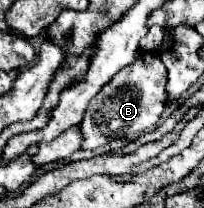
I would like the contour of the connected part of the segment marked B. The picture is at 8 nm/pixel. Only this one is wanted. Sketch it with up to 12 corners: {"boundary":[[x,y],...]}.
{"boundary":[[159,55],[123,67],[87,105],[83,149],[125,145],[167,107]]}

